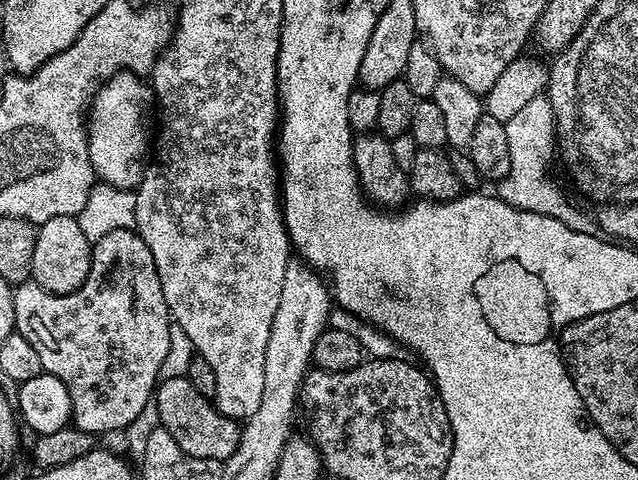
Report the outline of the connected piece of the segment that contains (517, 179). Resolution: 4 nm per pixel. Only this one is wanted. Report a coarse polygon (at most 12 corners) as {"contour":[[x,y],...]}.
{"contour":[[534,97],[504,124],[510,173],[498,198],[575,231],[593,220],[548,179],[554,105]]}

